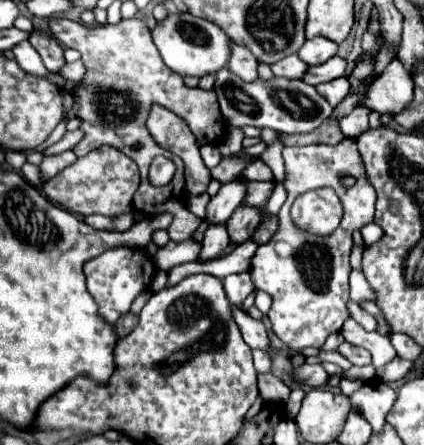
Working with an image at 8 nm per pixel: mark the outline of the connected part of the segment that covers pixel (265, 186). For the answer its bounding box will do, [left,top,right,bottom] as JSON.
[246,181,274,211]

